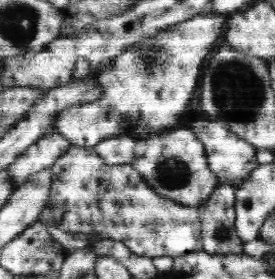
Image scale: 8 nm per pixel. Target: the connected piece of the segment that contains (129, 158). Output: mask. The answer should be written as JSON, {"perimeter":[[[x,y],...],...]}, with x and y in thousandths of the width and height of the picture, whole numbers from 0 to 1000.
{"perimeter":[[[455,484],[396,487],[356,509],[338,534],[396,591],[480,588],[495,563],[495,505]]]}

